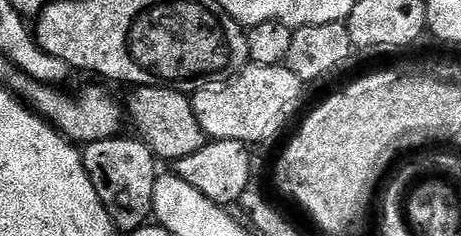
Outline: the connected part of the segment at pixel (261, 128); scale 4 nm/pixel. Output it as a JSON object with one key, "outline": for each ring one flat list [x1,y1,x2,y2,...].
{"outline":[[250,64,233,78,212,80,195,87,192,103,196,118,210,140,239,140,255,146,261,140,272,139,297,114,302,104,302,88,304,81,281,64]]}

